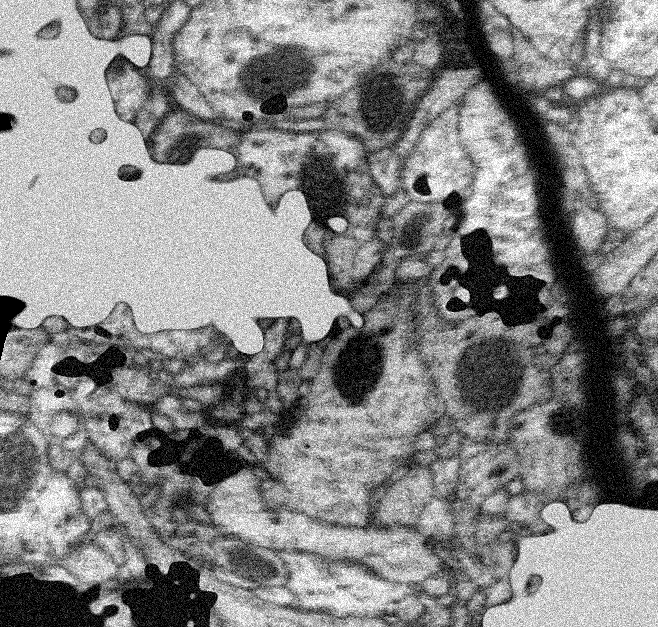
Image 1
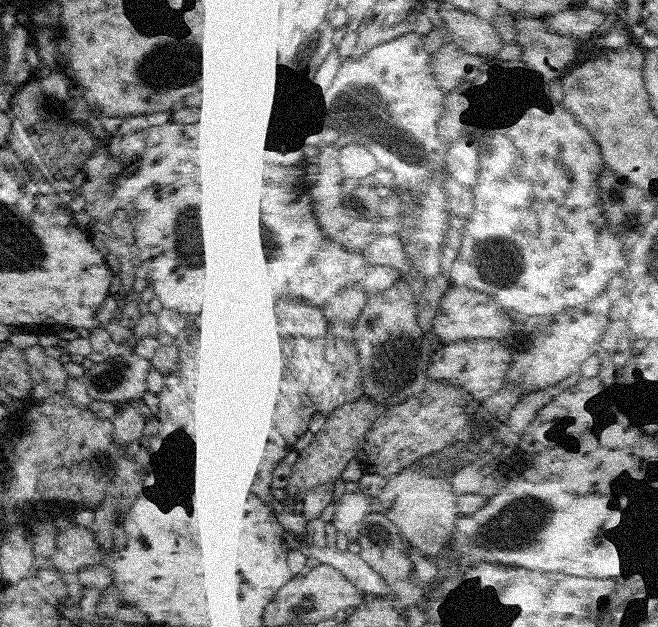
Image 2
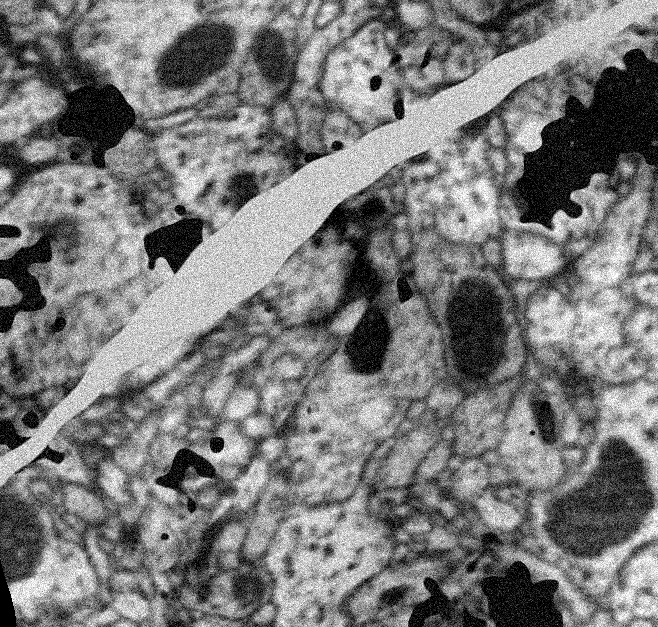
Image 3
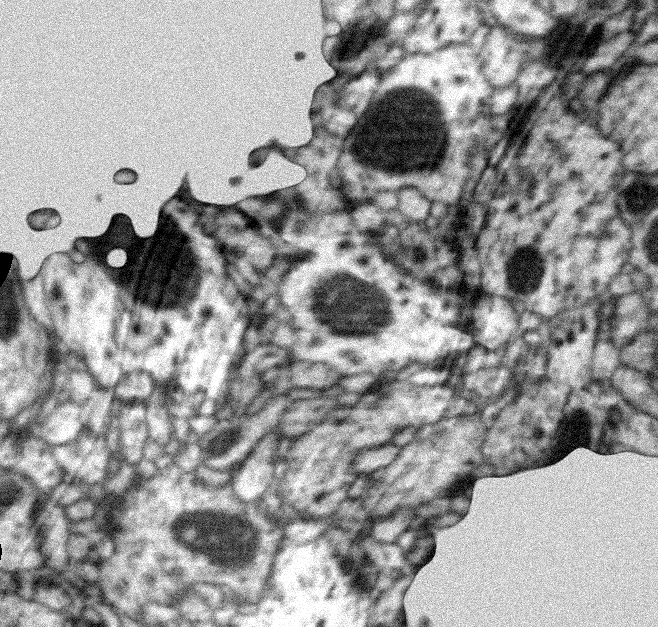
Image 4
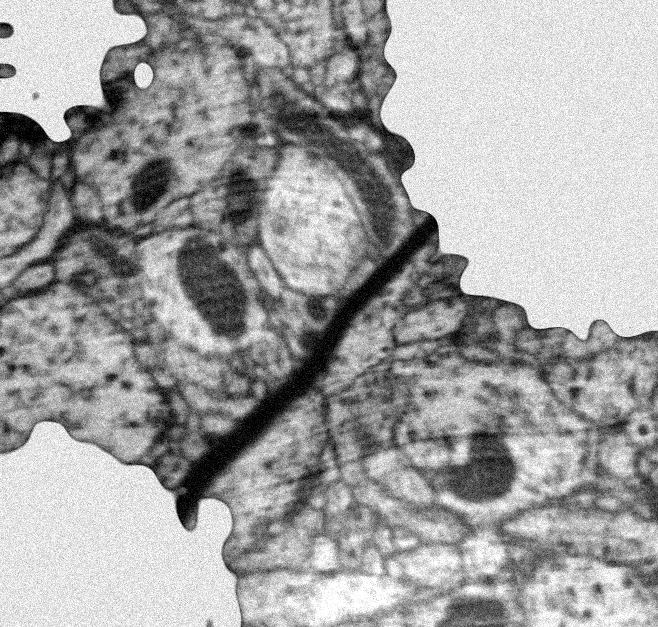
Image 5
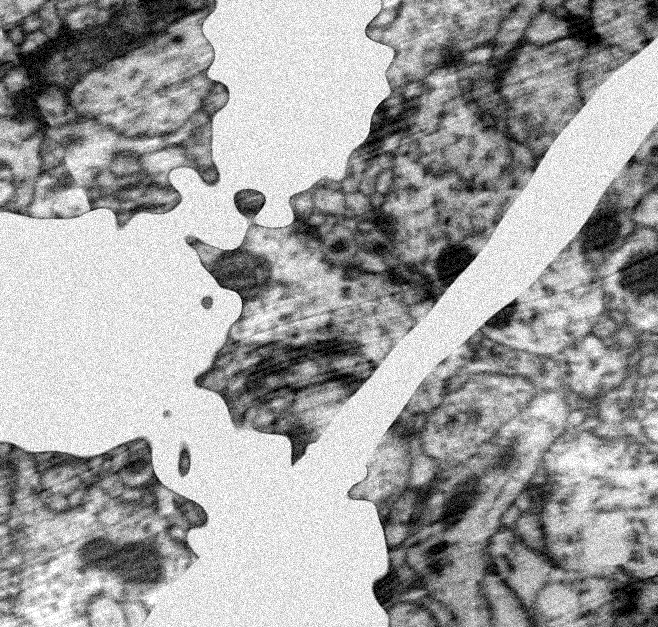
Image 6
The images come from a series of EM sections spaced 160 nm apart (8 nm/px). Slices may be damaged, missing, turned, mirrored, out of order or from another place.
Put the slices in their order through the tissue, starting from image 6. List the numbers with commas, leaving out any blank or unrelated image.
6, 4, 2, 3, 1, 5

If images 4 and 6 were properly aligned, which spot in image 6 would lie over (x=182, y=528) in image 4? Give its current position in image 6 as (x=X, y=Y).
(x=94, y=554)

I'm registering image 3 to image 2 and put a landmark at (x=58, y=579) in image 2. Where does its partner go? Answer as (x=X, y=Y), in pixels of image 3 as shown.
(x=226, y=625)

